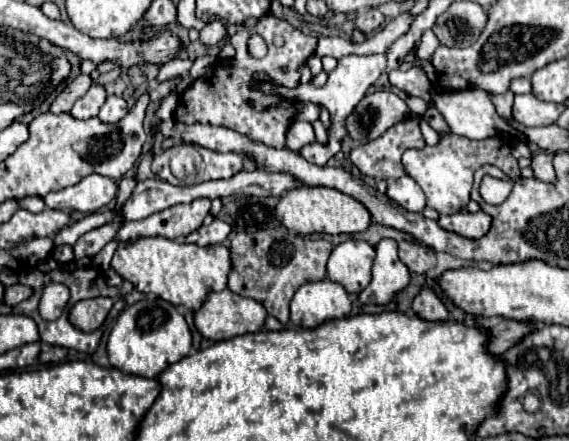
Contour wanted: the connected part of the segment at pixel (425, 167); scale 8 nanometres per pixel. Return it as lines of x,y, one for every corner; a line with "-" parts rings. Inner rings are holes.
441,136
441,142
437,146
425,146
421,150
405,150
403,154
403,166
405,172
421,186
427,198
427,206
437,210
439,214
455,214
465,210
469,202
469,192
473,184
473,174
477,168
493,164
499,166
513,184
519,178
519,164
511,156
509,140
505,138
485,138
485,140
469,140
463,136

